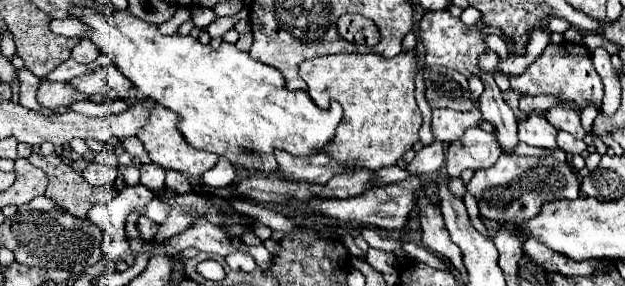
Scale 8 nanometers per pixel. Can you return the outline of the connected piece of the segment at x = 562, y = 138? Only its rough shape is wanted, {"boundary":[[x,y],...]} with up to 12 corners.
{"boundary":[[558,131],[558,147],[568,155],[586,151],[586,143],[566,131]]}

